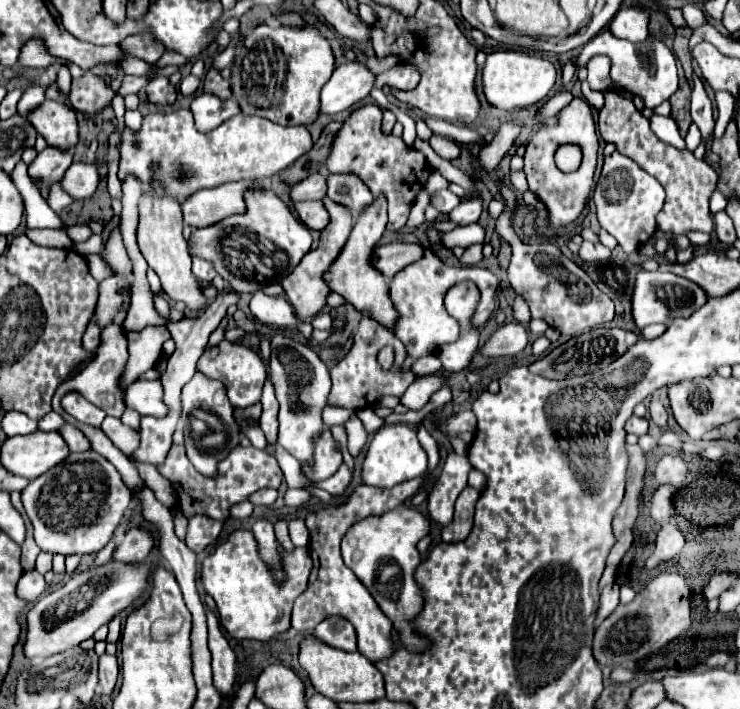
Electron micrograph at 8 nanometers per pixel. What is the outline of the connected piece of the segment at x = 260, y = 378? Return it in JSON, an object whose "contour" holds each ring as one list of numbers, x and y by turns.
{"contour":[[222,340,216,346,210,346,204,352,204,356,200,356,196,368,204,376,208,376,212,380,220,380,226,386,226,392,228,392,232,406,248,408,248,406,254,406,254,404,260,402,262,386,266,382,266,366,264,366,262,358,254,350,250,350,248,346]]}

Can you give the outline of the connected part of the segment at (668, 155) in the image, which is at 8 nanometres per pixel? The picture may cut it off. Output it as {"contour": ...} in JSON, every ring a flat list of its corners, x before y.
{"contour":[[606,92,606,104,600,110,598,128,604,142,614,142,618,152,624,152,636,164,640,164,648,174,652,174,666,190,666,202,660,214,656,216,656,224,660,230,670,232,674,236,686,236,688,232,712,232,714,220,708,210,708,198,716,188,718,176,708,168,704,160,696,160,688,150,676,150,670,144,658,140,650,130,650,120,642,116,640,110,630,100,620,100,620,96]]}

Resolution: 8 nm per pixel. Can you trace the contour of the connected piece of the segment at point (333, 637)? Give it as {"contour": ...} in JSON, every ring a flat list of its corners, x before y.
{"contour":[[340,616,322,620,314,630,314,638,344,652,356,652,356,632,352,624]]}

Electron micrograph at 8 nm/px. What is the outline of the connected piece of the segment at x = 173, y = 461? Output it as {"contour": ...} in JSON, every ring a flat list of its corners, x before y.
{"contour":[[172,446,168,452,168,460,164,462,164,468,158,470,162,476,166,476,168,480,172,480,174,488,176,488,176,500,178,500,178,508,186,514,186,516,194,516,194,514,206,514,214,520,226,520,228,518,228,510,232,504,246,500,250,494,254,494,258,488,278,488,282,482,282,470,276,462,276,458,268,456,264,450,258,448,242,448,236,446,226,460,220,462,218,468,218,476,216,478,206,478,200,472,196,472,196,468,190,464,184,446]]}

